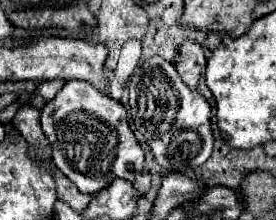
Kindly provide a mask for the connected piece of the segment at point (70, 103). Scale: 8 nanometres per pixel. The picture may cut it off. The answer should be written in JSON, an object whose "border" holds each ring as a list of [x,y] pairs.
{"border":[[[68,81],[60,93],[42,107],[42,131],[52,145],[56,169],[60,169],[82,193],[94,195],[116,177],[136,181],[136,175],[142,173],[144,151],[128,125],[126,109],[120,101],[100,93],[86,81]]]}

